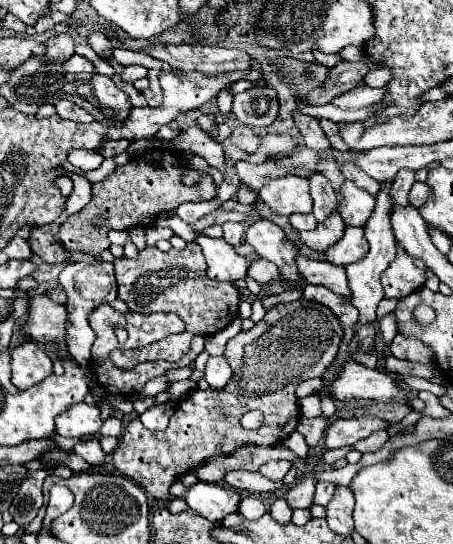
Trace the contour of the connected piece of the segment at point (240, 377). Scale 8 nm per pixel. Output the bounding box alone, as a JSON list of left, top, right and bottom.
[112,302,344,500]

